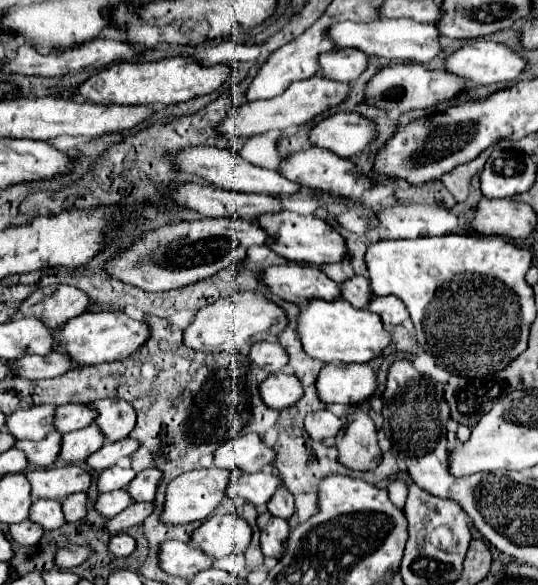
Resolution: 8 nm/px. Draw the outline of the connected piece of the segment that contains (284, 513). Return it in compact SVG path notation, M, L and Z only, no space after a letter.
M277 490L277 494L269 500L267 510L283 520L289 520L295 514L295 504L293 504L293 494L289 494L289 490Z

